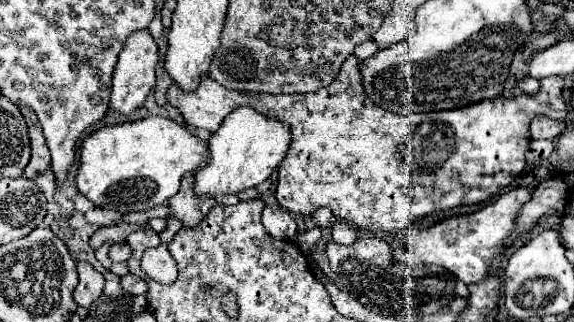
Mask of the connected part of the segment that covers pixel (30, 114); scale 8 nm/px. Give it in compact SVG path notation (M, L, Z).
M18 105L18 107L20 107L20 111L28 123L28 135L30 135L30 143L32 143L32 157L30 157L30 163L24 171L24 175L34 179L36 175L44 173L50 167L50 151L46 147L46 141L44 141L36 113L26 105Z

